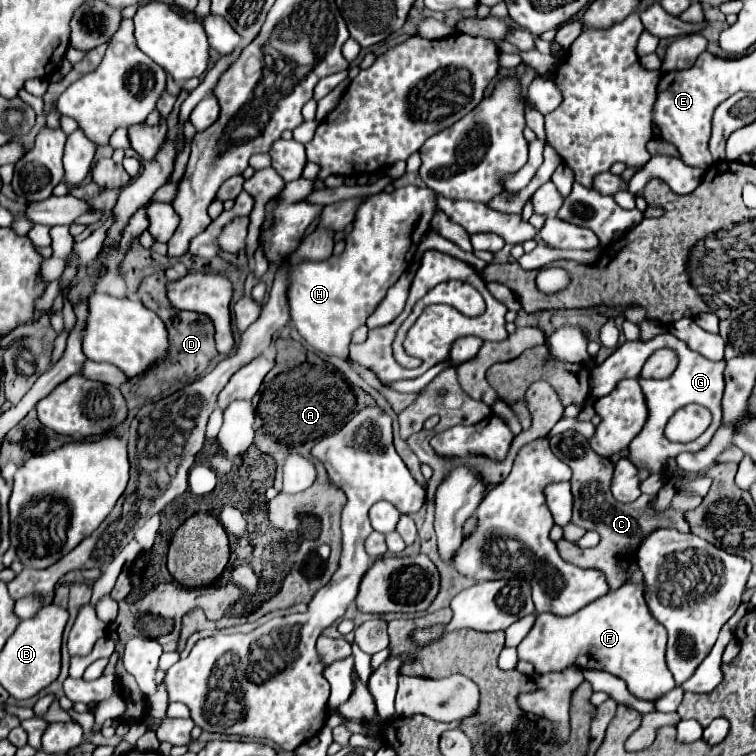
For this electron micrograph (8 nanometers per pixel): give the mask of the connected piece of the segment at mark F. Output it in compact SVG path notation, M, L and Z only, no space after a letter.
M624 583L622 587L598 597L594 603L588 603L580 611L568 617L554 617L550 613L540 613L532 631L518 645L518 659L534 665L538 673L562 671L568 665L578 665L580 669L602 669L626 681L628 689L644 701L654 701L666 691L674 689L674 677L664 661L666 651L666 629L650 615L644 601L644 585L642 583Z

